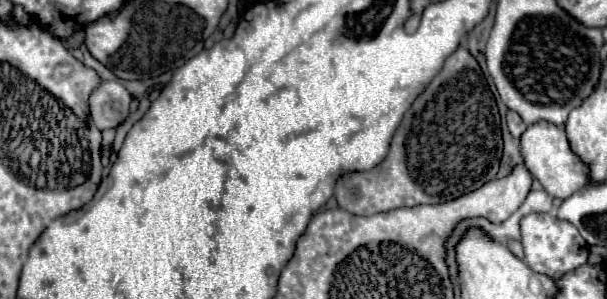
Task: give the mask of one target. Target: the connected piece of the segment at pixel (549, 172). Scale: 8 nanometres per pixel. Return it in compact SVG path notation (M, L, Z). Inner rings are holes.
M547 121L529 125L527 131L521 135L521 153L523 153L523 161L529 173L533 175L533 179L537 179L551 197L567 199L575 191L591 183L589 167L581 161L581 157L577 157L577 153L571 151L565 131L557 125L551 125Z

